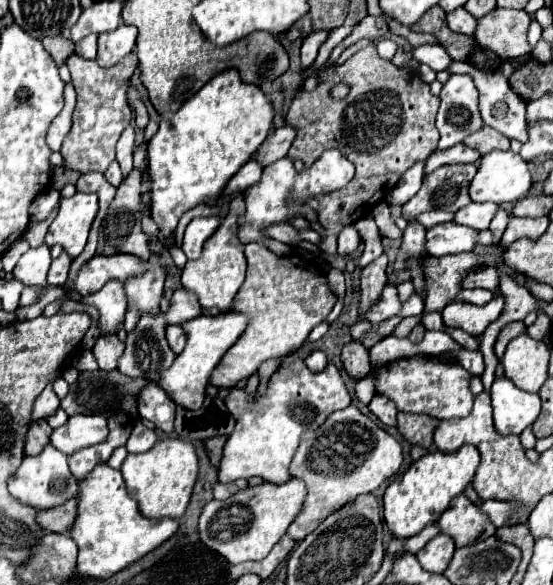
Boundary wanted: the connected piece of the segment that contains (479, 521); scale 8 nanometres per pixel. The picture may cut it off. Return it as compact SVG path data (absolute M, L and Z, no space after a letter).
M460 495L456 497L456 501L452 501L452 509L444 511L438 527L440 533L454 539L454 545L458 549L474 545L482 537L496 535L496 525L466 495Z

